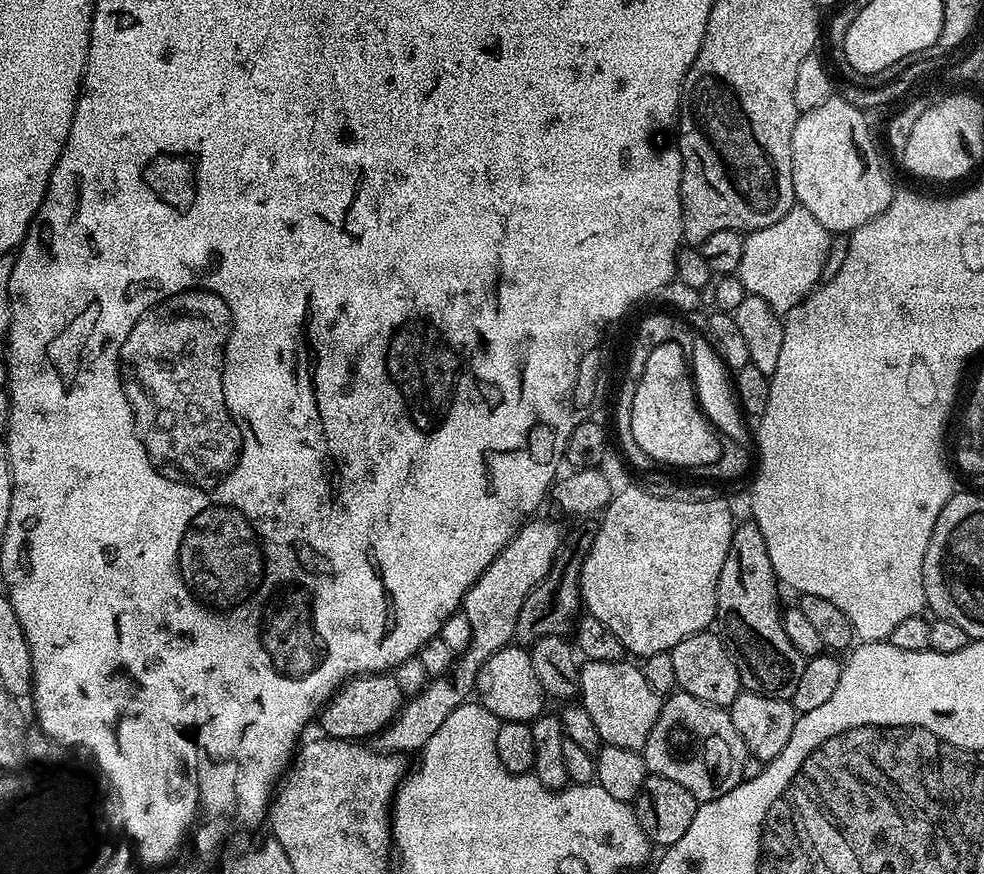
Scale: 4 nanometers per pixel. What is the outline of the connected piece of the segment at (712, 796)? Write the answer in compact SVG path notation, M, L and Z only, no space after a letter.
M675 691L661 703L658 722L654 722L654 730L650 730L650 738L646 738L642 755L649 773L662 778L670 778L670 782L678 782L678 786L690 790L697 802L707 802L722 798L730 790L734 790L742 780L742 762L746 761L748 748L742 742L738 730L734 730L731 711L718 708L694 698L688 692Z

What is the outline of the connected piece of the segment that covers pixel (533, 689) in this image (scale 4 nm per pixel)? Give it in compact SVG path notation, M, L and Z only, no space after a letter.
M509 646L491 656L478 670L474 692L478 703L500 722L531 722L545 711L546 693L538 682L538 674L534 674L531 651L524 646Z

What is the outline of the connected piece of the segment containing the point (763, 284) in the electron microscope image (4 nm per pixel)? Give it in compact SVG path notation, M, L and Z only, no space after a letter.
M794 206L774 226L759 228L744 237L742 262L738 273L749 296L770 302L775 312L793 312L821 283L824 263L832 248L833 237L810 210Z

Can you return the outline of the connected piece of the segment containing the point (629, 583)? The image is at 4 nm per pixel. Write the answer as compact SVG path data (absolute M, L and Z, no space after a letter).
M624 488L609 500L598 520L600 529L580 575L580 599L587 615L598 618L620 639L625 653L643 658L671 652L682 638L713 627L716 587L732 541L732 508L724 500L671 500L644 488Z

